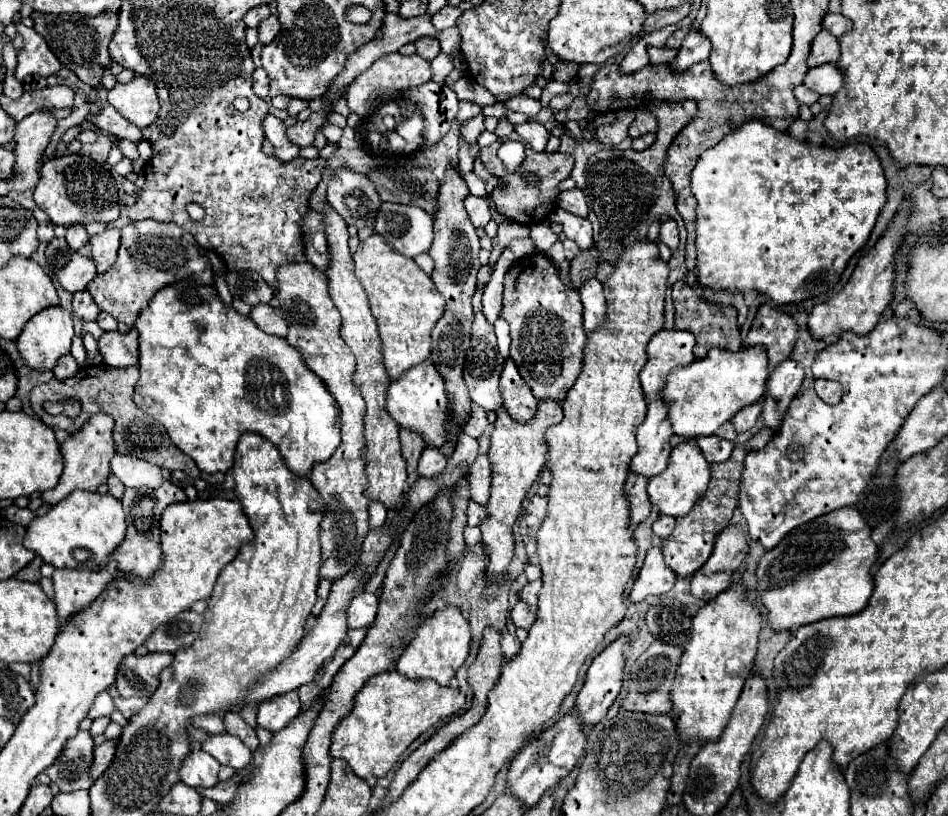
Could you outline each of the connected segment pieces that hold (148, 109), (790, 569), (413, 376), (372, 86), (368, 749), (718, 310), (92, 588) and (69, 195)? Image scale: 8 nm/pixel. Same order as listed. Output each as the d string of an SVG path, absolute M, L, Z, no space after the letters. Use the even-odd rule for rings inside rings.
M135 76L127 84L109 90L109 104L137 128L145 128L157 120L159 102L155 84L143 76Z
M839 508L825 516L791 530L773 550L765 552L757 566L757 598L769 610L769 626L775 630L797 630L803 624L831 616L849 616L861 612L873 594L873 566L879 558L879 546L871 540L871 528L857 508Z
M427 360L421 366L409 368L397 382L391 382L387 390L387 412L401 426L423 438L429 448L441 448L445 444L445 410L447 394L441 374L435 370L433 362Z
M387 54L381 56L379 60L375 60L363 74L359 74L347 88L347 104L349 110L359 114L363 120L371 118L371 112L375 110L375 106L393 94L399 94L401 90L413 88L417 84L425 84L431 80L431 66L427 60L423 60L421 56L413 54L413 56L403 56L403 54Z
M397 672L377 674L377 676L369 678L369 682L365 682L365 686L355 694L353 710L335 726L335 730L331 734L329 754L331 754L331 758L345 760L349 764L349 768L363 780L367 780L369 776L375 776L375 778L385 776L395 766L395 762L405 752L405 748L419 734L423 734L427 728L435 726L437 722L453 716L463 706L465 706L465 694L459 692L457 688L439 686L437 682L431 682L431 680L413 682L413 680L409 680Z
M697 298L695 302L687 302L685 308L675 308L675 328L695 334L695 358L703 358L715 346L731 352L741 348L737 310L733 306L709 304Z
M109 562L103 570L55 570L55 604L61 626L65 626L75 614L87 610L97 596L117 578L115 562Z
M67 154L51 158L41 166L41 178L33 190L35 204L51 218L53 224L113 224L119 218L119 196L117 184L111 172L95 160L81 154ZM85 184L85 188L83 188Z

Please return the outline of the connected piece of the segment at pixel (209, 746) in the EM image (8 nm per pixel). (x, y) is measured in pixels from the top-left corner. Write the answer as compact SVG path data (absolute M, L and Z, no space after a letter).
M217 734L217 736L209 736L201 748L205 752L209 752L219 764L225 764L225 766L231 766L235 770L239 768L245 768L247 764L253 762L253 756L251 756L251 750L235 736L231 734Z

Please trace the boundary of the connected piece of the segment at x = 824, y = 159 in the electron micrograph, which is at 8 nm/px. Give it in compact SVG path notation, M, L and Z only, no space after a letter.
M751 120L745 122L741 128L733 130L733 134L725 136L721 144L705 150L697 162L697 166L691 172L691 190L697 198L697 278L701 286L711 286L711 288L729 288L729 290L757 290L767 294L775 304L791 304L791 302L801 302L807 298L815 298L827 290L831 290L837 282L839 276L843 274L849 258L867 244L869 234L873 230L873 224L877 220L879 210L887 202L887 180L883 166L879 162L879 156L873 152L869 144L849 144L843 148L827 148L827 146L817 146L807 140L799 140L791 136L789 132L781 132L771 128L765 122Z

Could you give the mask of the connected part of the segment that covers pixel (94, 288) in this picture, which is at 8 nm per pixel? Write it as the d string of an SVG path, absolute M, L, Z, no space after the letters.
M141 220L131 222L121 230L121 248L117 262L107 270L107 274L97 274L97 278L89 282L87 290L93 294L93 300L101 310L109 312L117 322L133 326L137 314L149 304L155 292L181 278L193 278L199 284L213 284L213 270L207 258L207 250L201 250L201 246L193 242L193 236L181 230L177 224Z

